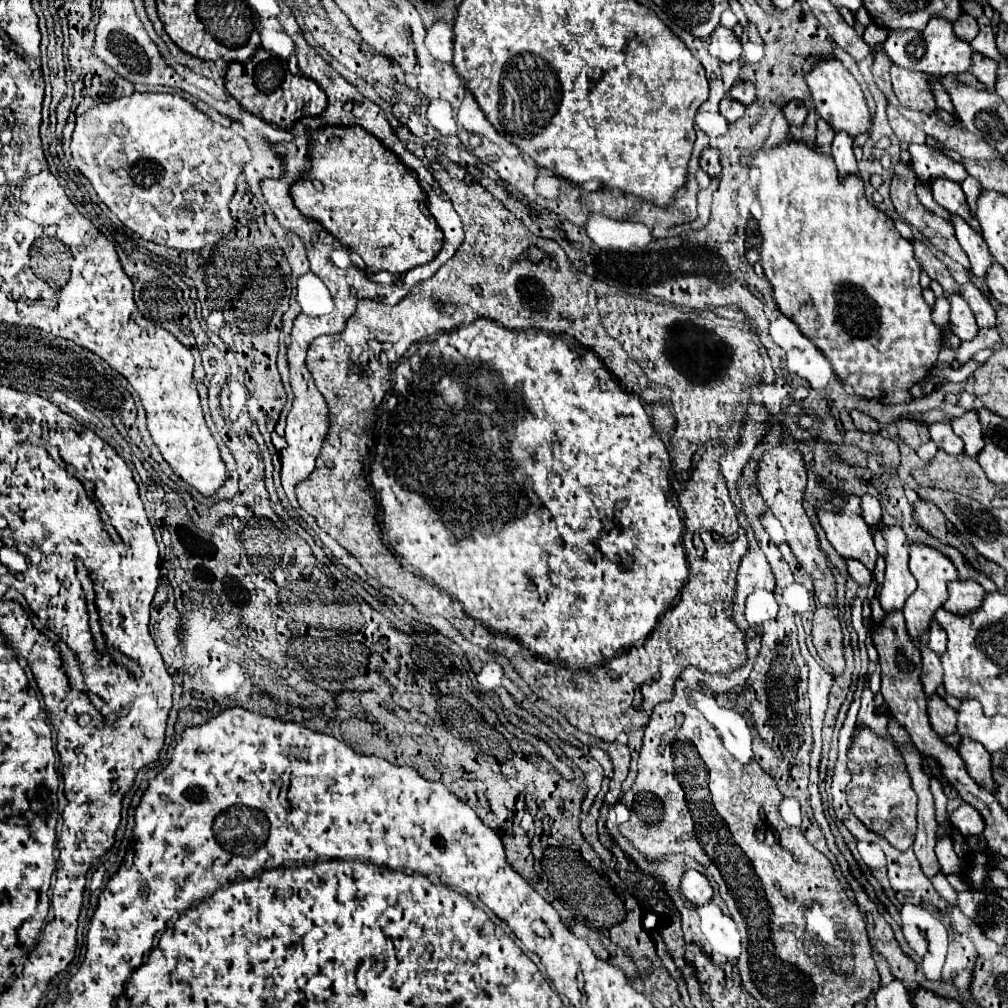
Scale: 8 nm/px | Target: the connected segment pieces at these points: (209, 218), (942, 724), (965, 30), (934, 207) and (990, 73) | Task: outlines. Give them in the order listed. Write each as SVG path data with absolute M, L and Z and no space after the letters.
M134 92L132 96L124 96L106 104L98 104L94 108L90 108L88 112L84 112L82 116L78 116L76 120L76 128L72 134L72 156L78 164L78 170L92 182L96 194L100 196L100 200L136 234L140 234L144 240L156 242L156 244L164 244L176 250L202 250L208 244L216 244L218 240L222 240L230 230L232 230L232 218L230 218L230 210L228 204L236 192L236 180L242 174L244 164L250 160L250 148L246 144L246 140L242 136L238 136L236 132L232 132L230 128L224 128L216 122L212 122L204 112L200 112L198 108L194 108L188 100L180 98L178 94L166 94L166 92L156 92L156 94L140 94Z
M938 694L930 696L928 700L928 716L938 736L948 736L956 732L956 710L950 708Z
M960 14L960 18L954 22L954 34L960 38L960 40L966 40L966 42L972 42L974 36L978 34L978 24L976 20L970 16L970 14Z
M926 184L916 185L916 195L919 201L932 213L951 222L950 213L938 205L932 198L930 187Z
M974 52L974 58L972 58L972 66L970 66L970 72L988 88L988 90L994 90L994 78L996 78L996 68L998 64L994 64L994 60L986 60L986 56Z

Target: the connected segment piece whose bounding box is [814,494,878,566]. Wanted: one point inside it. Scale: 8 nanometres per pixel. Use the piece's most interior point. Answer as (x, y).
(846, 530)

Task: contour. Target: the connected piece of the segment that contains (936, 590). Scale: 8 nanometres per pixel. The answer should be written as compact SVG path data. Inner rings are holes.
M912 544L910 546L910 572L912 576L918 580L918 588L916 592L906 600L902 612L906 618L906 628L910 632L910 636L918 642L918 636L928 628L932 614L938 610L938 606L942 606L946 602L946 584L954 578L958 578L956 574L956 566L952 564L952 560L948 556L944 556L940 550L926 546L926 544Z

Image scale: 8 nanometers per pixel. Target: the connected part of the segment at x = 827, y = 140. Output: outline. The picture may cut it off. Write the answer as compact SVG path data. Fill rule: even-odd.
M818 120L818 136L816 136L816 142L820 144L820 146L824 146L824 144L832 144L832 140L834 140L834 130L830 128L830 124L826 122L826 120Z

